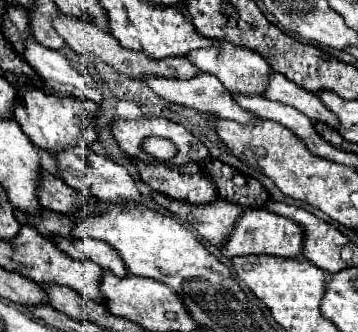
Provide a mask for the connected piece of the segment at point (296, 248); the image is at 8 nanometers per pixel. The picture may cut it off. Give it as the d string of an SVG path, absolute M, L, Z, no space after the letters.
M245 209L245 213L239 217L229 241L223 245L221 253L225 257L237 257L237 255L273 255L273 257L285 257L293 259L301 255L305 243L305 231L295 221L289 221L281 215L275 215L267 209Z

